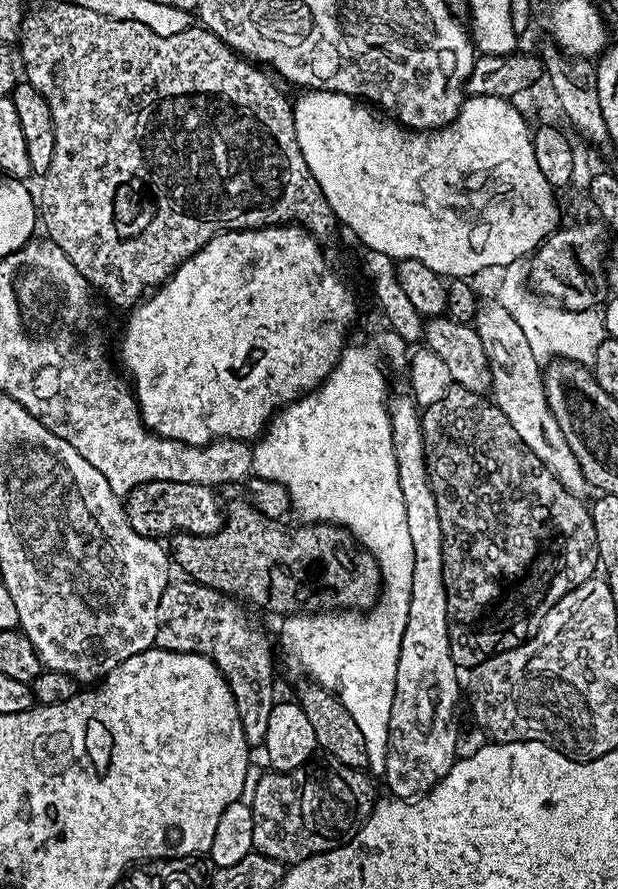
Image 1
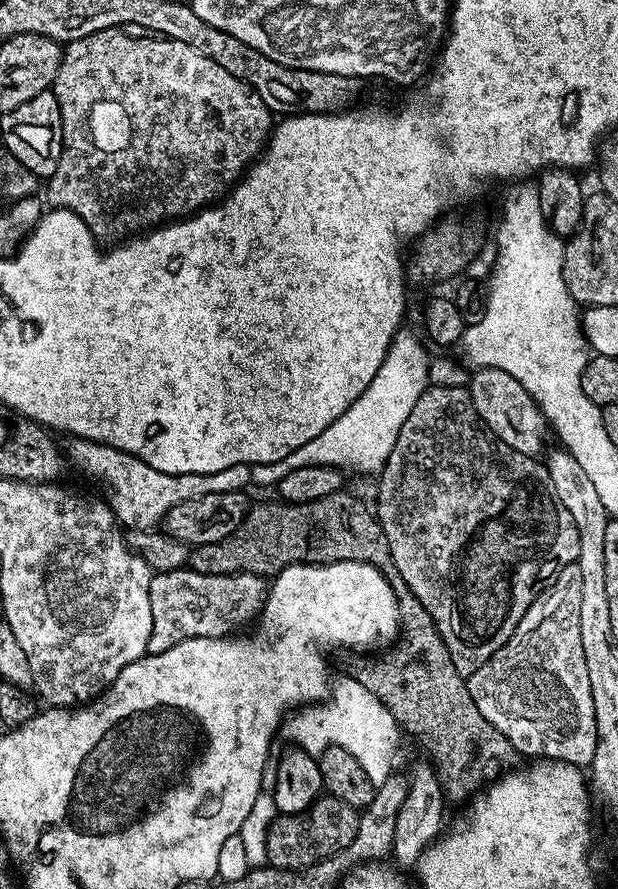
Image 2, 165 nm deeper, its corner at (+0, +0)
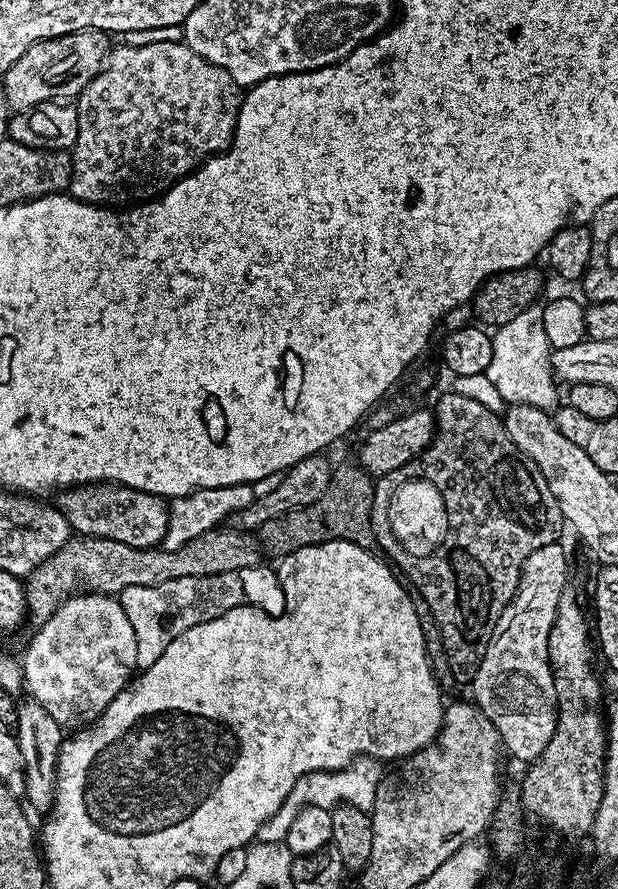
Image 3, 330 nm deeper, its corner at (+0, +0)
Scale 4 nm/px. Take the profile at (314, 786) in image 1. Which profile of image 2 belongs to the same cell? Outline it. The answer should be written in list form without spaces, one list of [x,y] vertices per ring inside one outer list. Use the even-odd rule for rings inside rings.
[[[339,802],[331,805],[332,813],[328,816],[328,824],[316,820],[311,824],[307,815],[285,816],[277,815],[272,821],[272,826],[266,838],[266,850],[268,851],[267,863],[273,868],[287,868],[289,870],[303,870],[319,864],[321,860],[329,859],[348,848],[350,842],[360,829],[360,812],[349,808]]]

